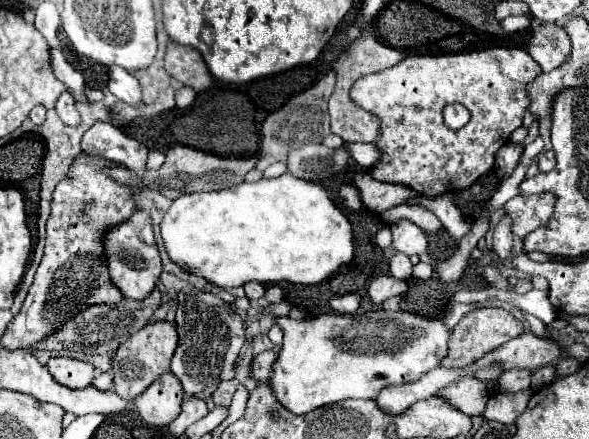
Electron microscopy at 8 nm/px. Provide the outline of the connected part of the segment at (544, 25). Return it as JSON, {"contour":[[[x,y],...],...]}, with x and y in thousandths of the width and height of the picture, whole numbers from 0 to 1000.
{"contour":[[[900,39],[900,66],[903,80],[893,98],[893,116],[920,153],[920,162],[937,162],[961,144],[968,121],[968,84],[951,52]]]}

